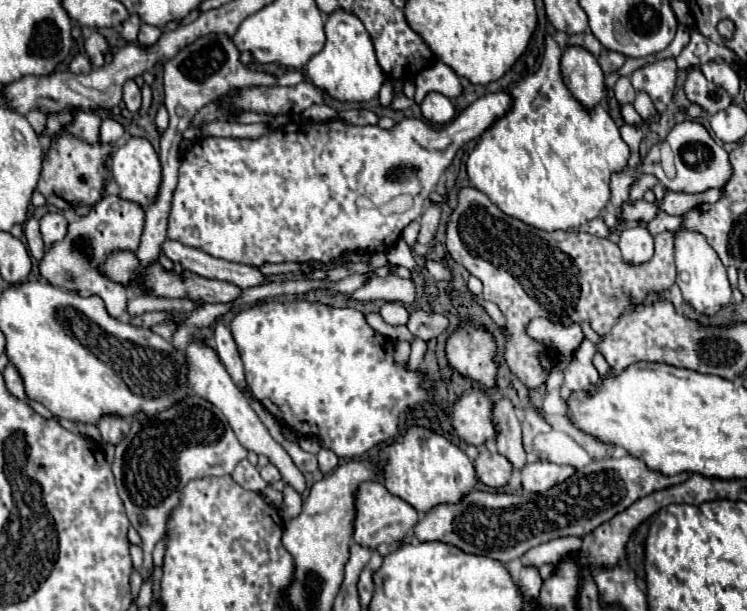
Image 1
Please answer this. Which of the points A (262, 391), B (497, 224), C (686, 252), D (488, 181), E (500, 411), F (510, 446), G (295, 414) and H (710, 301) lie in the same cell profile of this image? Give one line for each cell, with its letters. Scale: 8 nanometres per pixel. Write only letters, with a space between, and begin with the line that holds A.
A G
B
C H
D
E F

